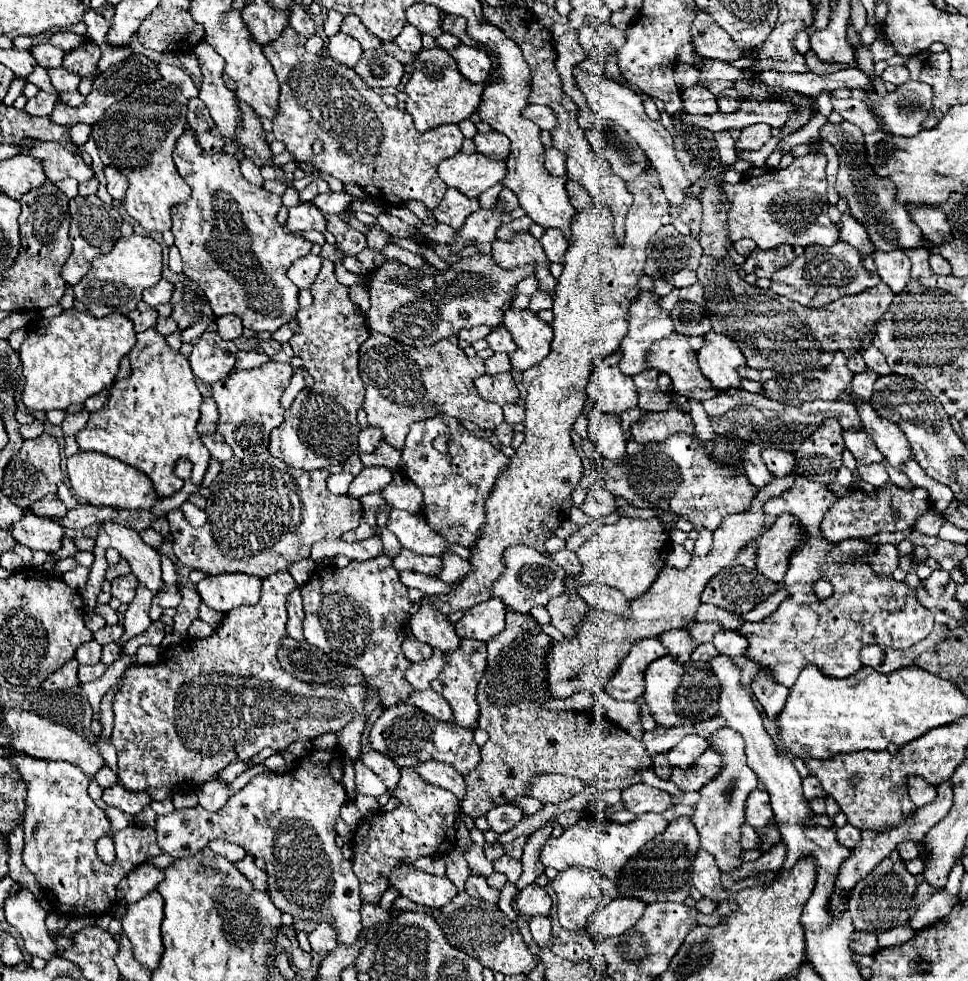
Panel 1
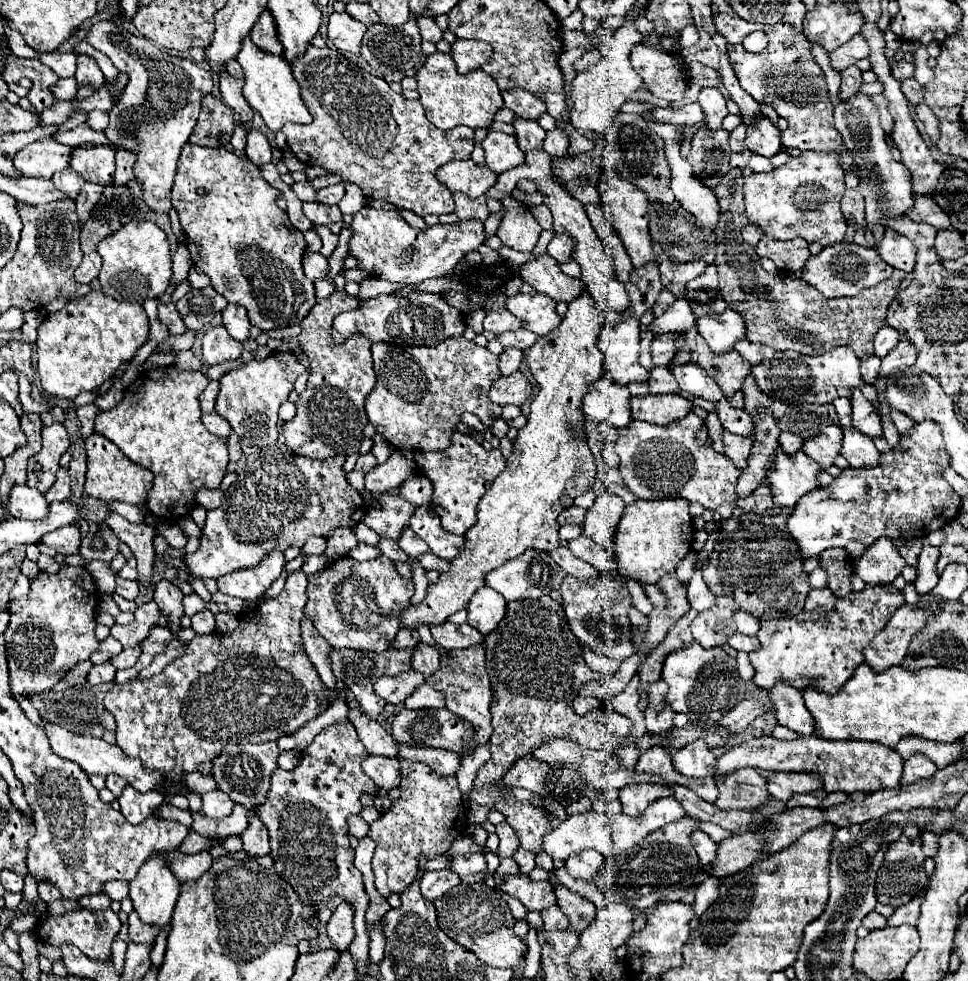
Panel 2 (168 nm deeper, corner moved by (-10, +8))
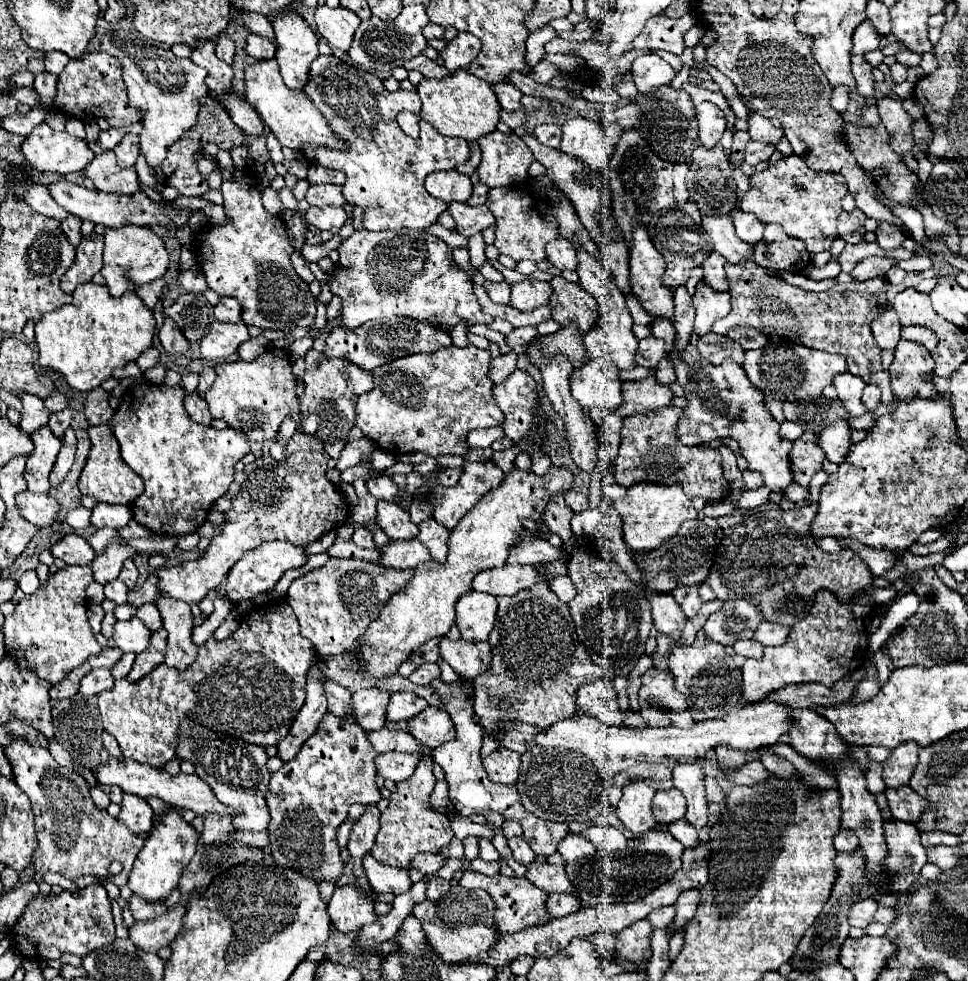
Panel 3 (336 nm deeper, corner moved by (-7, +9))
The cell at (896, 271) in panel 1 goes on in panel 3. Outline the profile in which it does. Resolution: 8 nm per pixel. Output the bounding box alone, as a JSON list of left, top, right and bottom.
[875,223,907,251]

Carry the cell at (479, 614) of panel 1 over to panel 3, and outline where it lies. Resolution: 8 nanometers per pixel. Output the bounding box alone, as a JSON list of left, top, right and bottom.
[457,591,497,641]

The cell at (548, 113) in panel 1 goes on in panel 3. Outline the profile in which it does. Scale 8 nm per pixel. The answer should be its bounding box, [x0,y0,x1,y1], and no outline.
[493,83,523,111]

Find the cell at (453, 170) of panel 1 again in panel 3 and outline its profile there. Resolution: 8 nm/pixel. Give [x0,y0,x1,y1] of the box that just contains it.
[425,169,471,203]

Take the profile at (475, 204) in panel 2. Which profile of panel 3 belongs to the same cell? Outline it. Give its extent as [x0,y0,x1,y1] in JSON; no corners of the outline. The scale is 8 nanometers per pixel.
[449,201,495,237]

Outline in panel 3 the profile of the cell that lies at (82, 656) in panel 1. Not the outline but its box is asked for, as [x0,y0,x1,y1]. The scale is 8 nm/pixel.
[87,647,123,669]

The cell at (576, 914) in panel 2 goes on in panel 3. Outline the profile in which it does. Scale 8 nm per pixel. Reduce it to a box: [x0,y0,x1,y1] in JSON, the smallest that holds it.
[527,863,575,895]

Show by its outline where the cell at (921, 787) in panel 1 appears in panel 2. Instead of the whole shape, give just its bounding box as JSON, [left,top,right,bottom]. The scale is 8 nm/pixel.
[900,754,936,784]

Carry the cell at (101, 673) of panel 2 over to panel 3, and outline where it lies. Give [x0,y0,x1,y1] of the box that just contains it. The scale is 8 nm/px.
[81,667,113,695]

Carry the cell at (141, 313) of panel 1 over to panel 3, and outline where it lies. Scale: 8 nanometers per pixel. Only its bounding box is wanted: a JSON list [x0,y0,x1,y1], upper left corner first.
[159,315,189,355]

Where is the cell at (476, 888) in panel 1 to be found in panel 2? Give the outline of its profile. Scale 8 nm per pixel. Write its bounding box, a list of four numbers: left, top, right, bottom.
[450,854,486,876]

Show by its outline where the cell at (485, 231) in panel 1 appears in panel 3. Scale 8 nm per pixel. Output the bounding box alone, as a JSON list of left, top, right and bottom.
[329,227,493,329]

